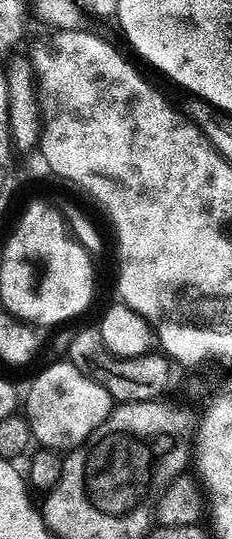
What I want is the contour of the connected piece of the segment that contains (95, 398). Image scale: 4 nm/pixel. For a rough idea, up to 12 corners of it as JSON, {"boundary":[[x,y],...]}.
{"boundary":[[68,359],[42,369],[24,416],[43,449],[83,445],[116,402]]}

